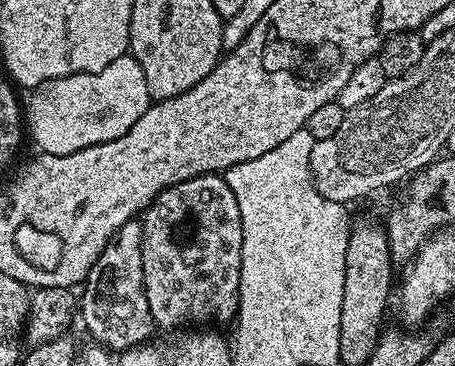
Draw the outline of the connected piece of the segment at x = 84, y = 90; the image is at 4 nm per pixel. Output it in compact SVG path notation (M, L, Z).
M125 53L98 73L82 73L46 81L26 101L26 131L46 155L78 153L90 145L102 145L122 137L150 105L146 73L131 53Z

